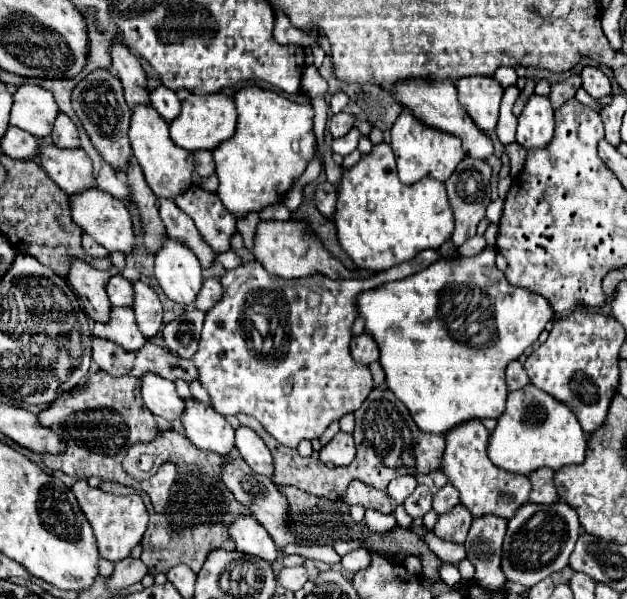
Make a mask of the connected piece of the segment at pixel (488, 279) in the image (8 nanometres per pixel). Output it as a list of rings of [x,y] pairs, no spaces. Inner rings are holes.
[[[485,246],[485,250],[479,256],[467,258],[467,256],[453,256],[453,258],[441,258],[437,262],[433,262],[431,266],[427,266],[425,270],[415,272],[413,276],[407,276],[403,280],[395,280],[395,282],[385,282],[379,288],[373,290],[365,290],[359,294],[357,298],[357,316],[365,320],[365,332],[369,332],[377,346],[379,346],[379,362],[381,368],[385,372],[385,382],[387,388],[407,406],[407,410],[411,412],[415,424],[431,434],[445,434],[447,430],[451,430],[453,426],[473,420],[473,418],[499,418],[505,410],[505,398],[507,398],[507,386],[505,386],[505,368],[511,360],[517,360],[525,348],[529,348],[539,334],[545,330],[545,324],[553,318],[553,310],[551,306],[545,302],[543,296],[539,294],[531,294],[529,290],[511,286],[505,278],[505,274],[501,270],[497,270],[495,266],[495,248],[493,246]]]

